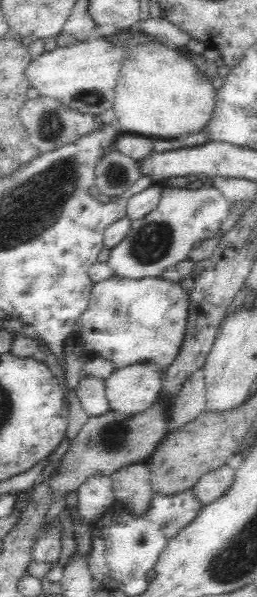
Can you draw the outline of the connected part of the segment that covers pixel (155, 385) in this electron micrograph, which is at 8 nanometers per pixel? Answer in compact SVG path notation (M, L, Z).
M151 363L115 369L105 380L109 411L121 416L136 416L158 403L163 372Z

